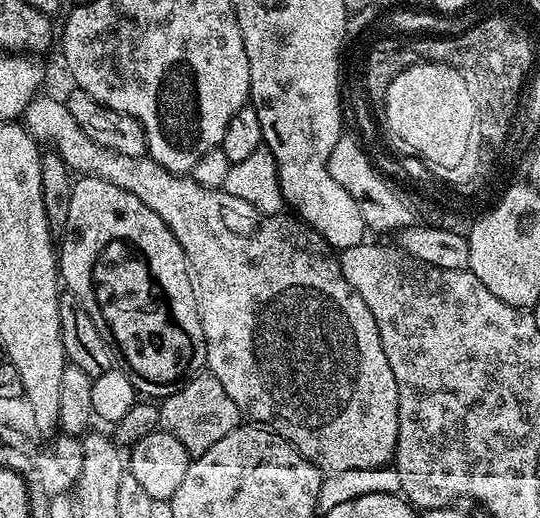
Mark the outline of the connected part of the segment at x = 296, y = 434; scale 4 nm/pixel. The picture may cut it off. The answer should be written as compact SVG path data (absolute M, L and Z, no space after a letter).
M46 94L38 95L25 108L23 117L24 127L28 128L33 139L38 145L57 152L59 158L69 169L70 173L81 176L98 176L111 186L119 186L123 190L133 192L143 206L151 206L159 218L175 234L175 242L183 246L185 261L189 264L189 277L191 278L191 290L195 290L195 302L199 310L199 322L203 326L203 338L205 339L205 363L207 371L212 376L219 378L223 390L231 397L231 402L240 410L246 421L257 426L264 426L271 432L288 440L301 451L303 458L307 458L322 473L334 474L345 470L367 470L368 468L384 468L392 461L393 453L397 450L399 438L399 390L395 386L395 374L391 374L391 362L387 362L387 354L383 354L383 342L379 338L379 326L375 326L375 318L371 318L371 310L367 310L367 302L355 294L355 290L343 278L341 261L335 255L334 249L317 231L308 224L298 220L296 215L278 214L265 216L251 202L243 202L243 198L235 198L235 194L227 194L221 188L208 188L199 186L199 182L193 180L192 175L168 172L159 162L149 159L148 155L128 156L119 154L110 148L99 146L83 134L83 130L75 118L71 118L68 103L52 100Z

